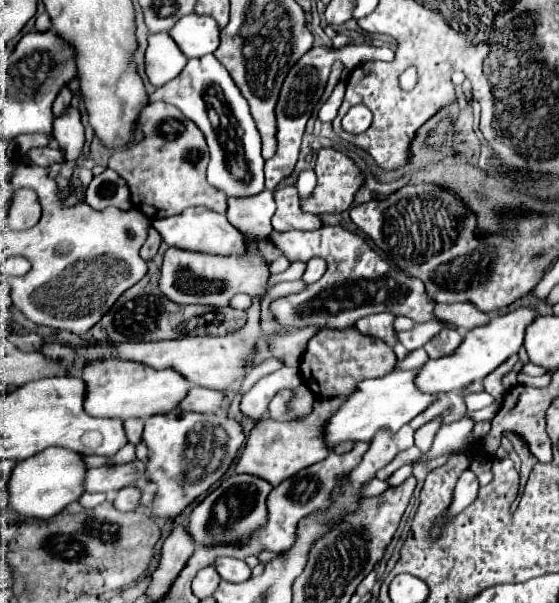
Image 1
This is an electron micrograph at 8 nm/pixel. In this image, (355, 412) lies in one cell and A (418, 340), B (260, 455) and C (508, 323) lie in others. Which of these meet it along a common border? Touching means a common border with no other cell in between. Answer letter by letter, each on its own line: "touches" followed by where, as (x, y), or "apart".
A: apart
B: touches (321, 425)
C: touches (420, 390)

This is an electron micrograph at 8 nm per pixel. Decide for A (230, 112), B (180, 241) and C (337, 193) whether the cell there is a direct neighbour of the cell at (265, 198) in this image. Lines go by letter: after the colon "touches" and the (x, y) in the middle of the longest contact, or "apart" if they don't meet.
A: touches (246, 197)
B: touches (235, 226)
C: apart

